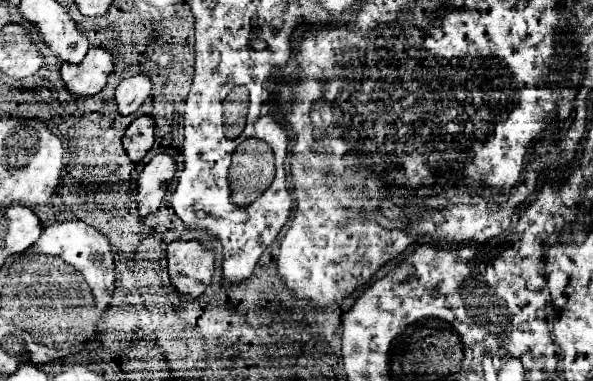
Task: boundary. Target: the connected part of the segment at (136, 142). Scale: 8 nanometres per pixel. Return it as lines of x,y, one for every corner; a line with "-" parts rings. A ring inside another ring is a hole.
138,116
126,130
122,144
132,162
140,162
146,152
154,146
154,130
156,122
152,116

